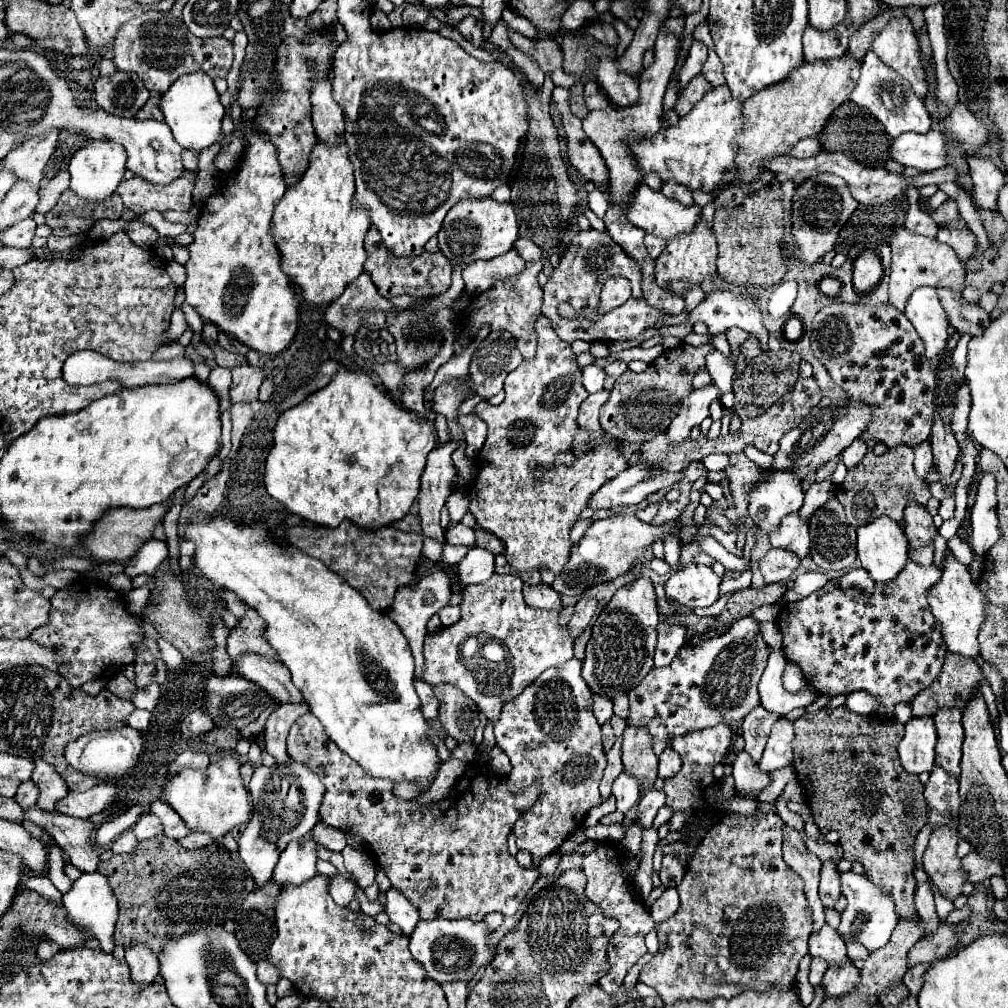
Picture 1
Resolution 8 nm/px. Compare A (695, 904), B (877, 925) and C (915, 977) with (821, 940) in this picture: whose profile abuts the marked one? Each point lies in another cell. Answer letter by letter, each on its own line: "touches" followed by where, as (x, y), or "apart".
A: touches (807, 942)
B: touches (839, 935)
C: apart

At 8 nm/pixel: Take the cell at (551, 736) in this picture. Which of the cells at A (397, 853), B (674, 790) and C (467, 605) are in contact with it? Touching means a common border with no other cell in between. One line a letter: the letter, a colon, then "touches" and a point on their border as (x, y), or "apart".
A: touches (523, 790)
B: apart
C: touches (529, 684)

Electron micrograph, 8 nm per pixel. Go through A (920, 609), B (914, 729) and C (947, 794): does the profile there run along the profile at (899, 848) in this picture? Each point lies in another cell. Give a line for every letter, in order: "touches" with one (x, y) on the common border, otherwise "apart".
A: touches (884, 717)
B: touches (899, 757)
C: touches (925, 797)

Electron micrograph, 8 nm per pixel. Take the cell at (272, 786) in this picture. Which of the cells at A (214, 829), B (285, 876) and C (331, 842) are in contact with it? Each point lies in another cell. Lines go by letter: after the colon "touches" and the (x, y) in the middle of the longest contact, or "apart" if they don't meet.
A: touches (250, 803)
B: touches (283, 850)
C: touches (314, 826)

